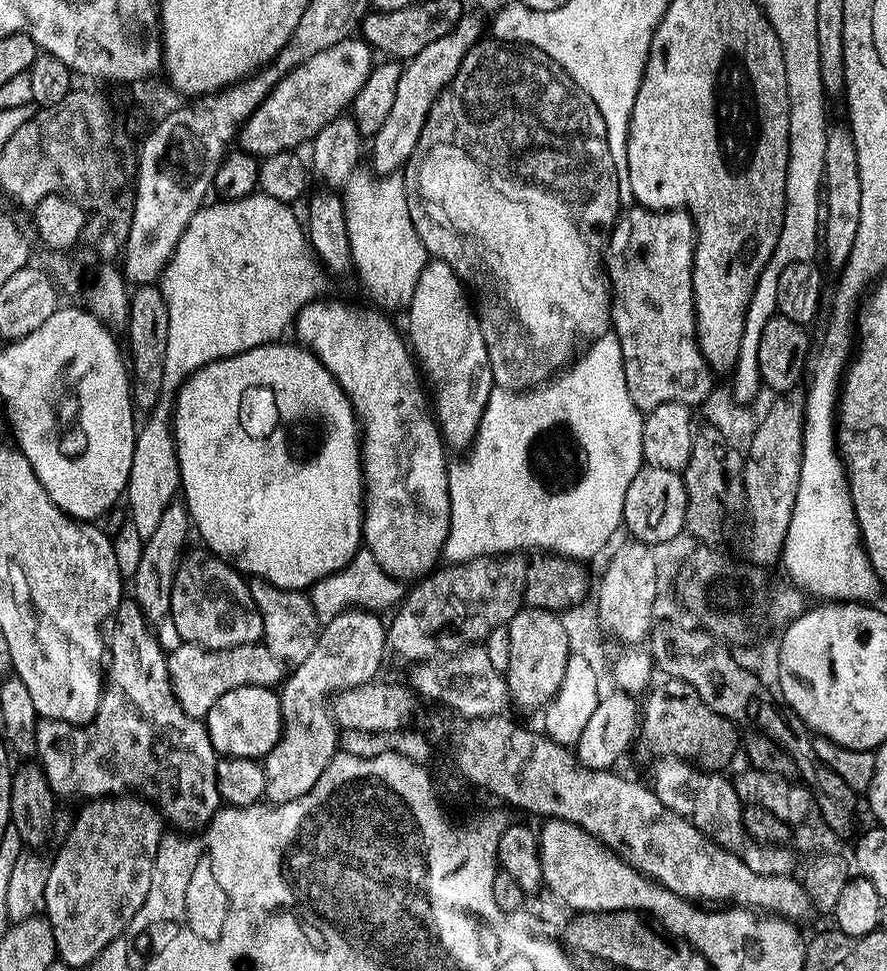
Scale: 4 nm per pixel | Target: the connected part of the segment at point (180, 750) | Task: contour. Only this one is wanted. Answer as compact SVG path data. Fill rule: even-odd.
M124 598L120 601L120 607L112 614L110 621L110 655L106 660L106 683L103 692L100 694L100 705L96 711L95 726L84 726L79 730L77 725L67 724L61 720L45 720L43 718L36 721L36 750L35 755L38 757L38 763L44 769L48 785L56 793L57 797L64 796L80 796L84 798L103 798L110 795L121 795L127 792L138 793L146 800L153 802L160 810L161 815L171 824L171 822L184 832L192 832L202 828L208 824L217 809L222 806L220 795L217 788L217 762L219 760L218 753L210 742L208 730L204 720L195 720L190 718L190 714L186 714L186 710L182 710L182 706L178 702L178 698L172 689L172 679L170 678L170 670L168 669L168 657L166 648L156 641L153 625L149 624L148 617L142 614L142 610L138 606L135 598ZM100 728L108 731L108 744L104 744L104 732Z

